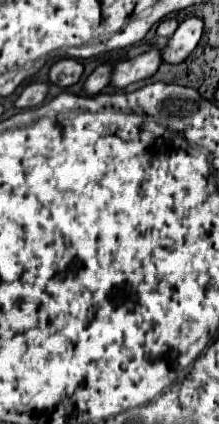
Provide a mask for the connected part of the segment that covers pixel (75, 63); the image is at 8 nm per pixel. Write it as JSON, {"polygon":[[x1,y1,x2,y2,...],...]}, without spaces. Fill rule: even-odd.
{"polygon":[[61,58,59,62,55,62,51,66,51,72,49,72,49,78,53,84,61,86,61,88,67,88,67,86,73,86,75,82,79,82,83,74,83,64,75,58]]}

